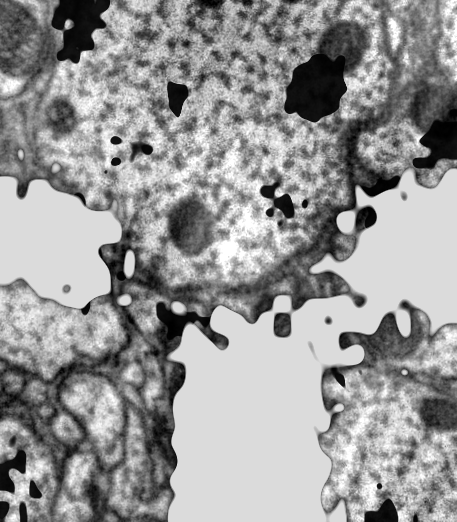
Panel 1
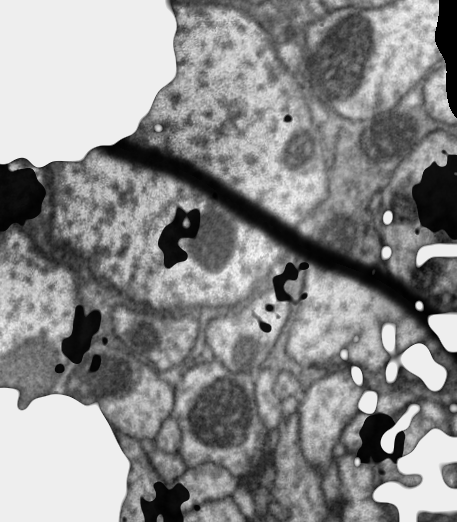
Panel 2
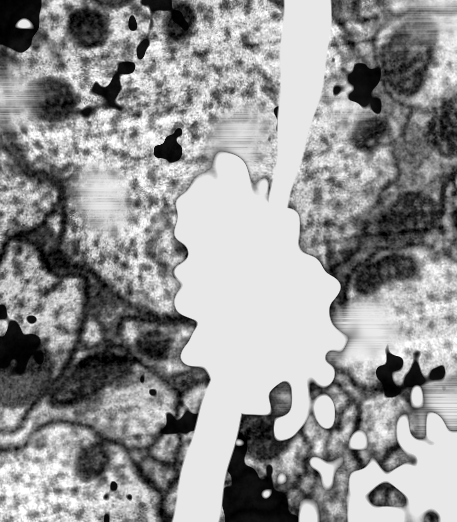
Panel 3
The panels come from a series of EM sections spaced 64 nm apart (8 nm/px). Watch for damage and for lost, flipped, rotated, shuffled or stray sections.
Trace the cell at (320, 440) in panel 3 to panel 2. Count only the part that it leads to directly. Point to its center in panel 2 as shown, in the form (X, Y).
(269, 406)

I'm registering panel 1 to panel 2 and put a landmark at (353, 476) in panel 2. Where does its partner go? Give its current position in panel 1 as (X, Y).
(80, 473)

